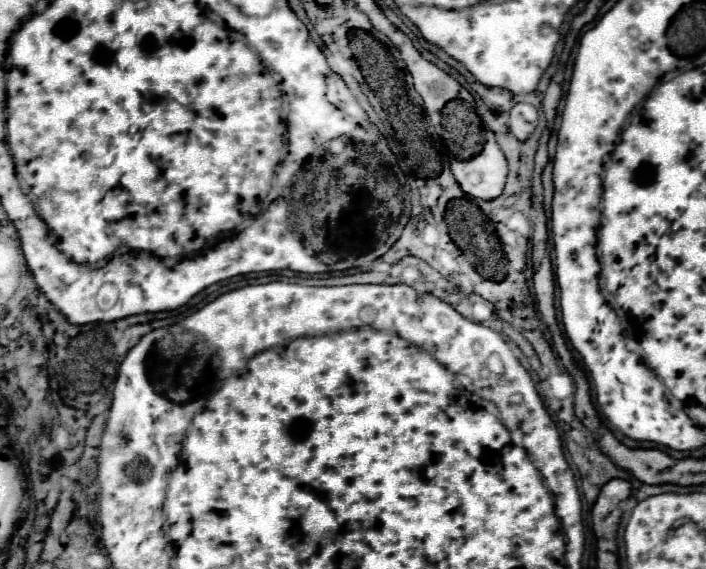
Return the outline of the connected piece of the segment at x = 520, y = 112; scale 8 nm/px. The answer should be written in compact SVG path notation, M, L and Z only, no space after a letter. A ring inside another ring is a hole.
M516 104L510 110L510 130L518 140L526 140L538 124L538 110L532 104Z

